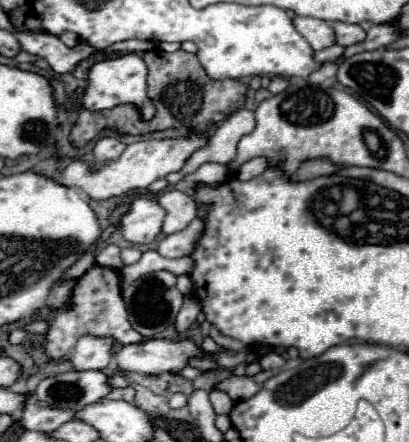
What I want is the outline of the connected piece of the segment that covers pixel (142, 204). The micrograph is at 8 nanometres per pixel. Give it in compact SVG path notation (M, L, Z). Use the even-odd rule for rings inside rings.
M139 197L119 221L119 231L135 245L149 245L159 237L165 215L167 211L155 199Z

